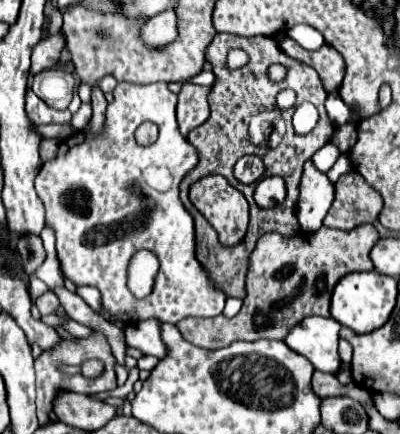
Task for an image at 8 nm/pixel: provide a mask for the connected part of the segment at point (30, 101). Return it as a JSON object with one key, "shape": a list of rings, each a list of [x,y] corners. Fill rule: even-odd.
{"shape":[[[34,92],[26,94],[26,114],[32,124],[68,124],[72,114],[68,110],[54,110],[40,102]]]}

